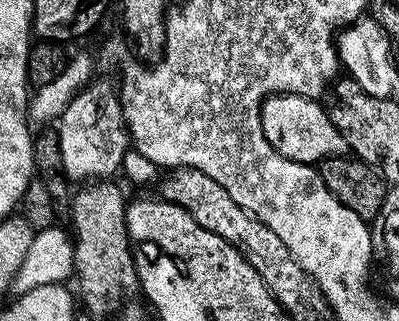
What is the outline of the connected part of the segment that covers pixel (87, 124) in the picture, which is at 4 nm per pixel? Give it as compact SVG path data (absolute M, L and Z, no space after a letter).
M91 80L79 90L56 122L59 135L63 171L71 182L89 183L110 179L122 168L122 160L131 144L122 114L122 98L110 81Z

